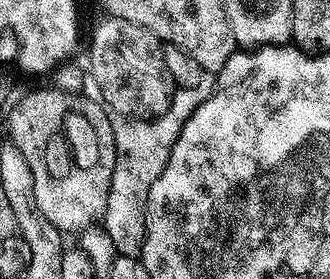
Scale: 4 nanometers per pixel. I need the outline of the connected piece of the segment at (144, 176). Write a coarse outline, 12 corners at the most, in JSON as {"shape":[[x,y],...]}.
{"shape":[[175,88],[159,117],[115,116],[112,187],[101,226],[138,257],[148,191],[201,88]]}

